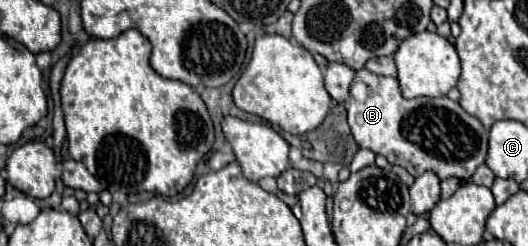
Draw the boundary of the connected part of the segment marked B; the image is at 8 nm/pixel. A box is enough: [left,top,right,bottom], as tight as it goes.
[346,68,488,180]

